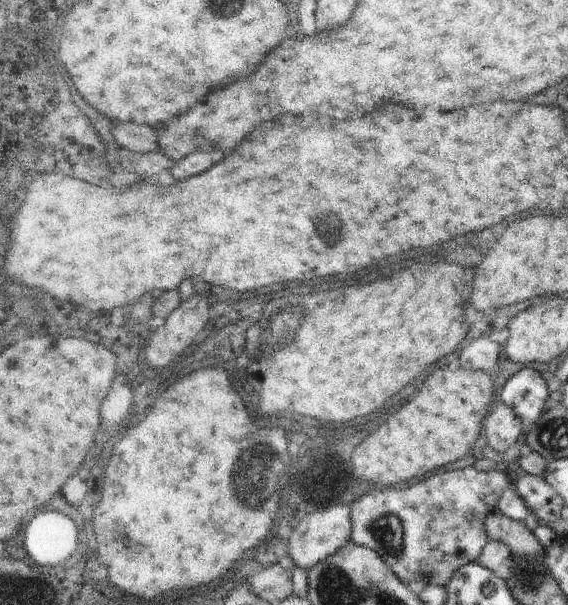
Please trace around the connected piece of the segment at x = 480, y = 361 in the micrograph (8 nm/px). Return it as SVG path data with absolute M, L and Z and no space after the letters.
M481 335L475 341L471 341L459 355L459 365L465 371L487 371L495 369L497 355L499 355L499 343L493 343L487 339L489 335Z

